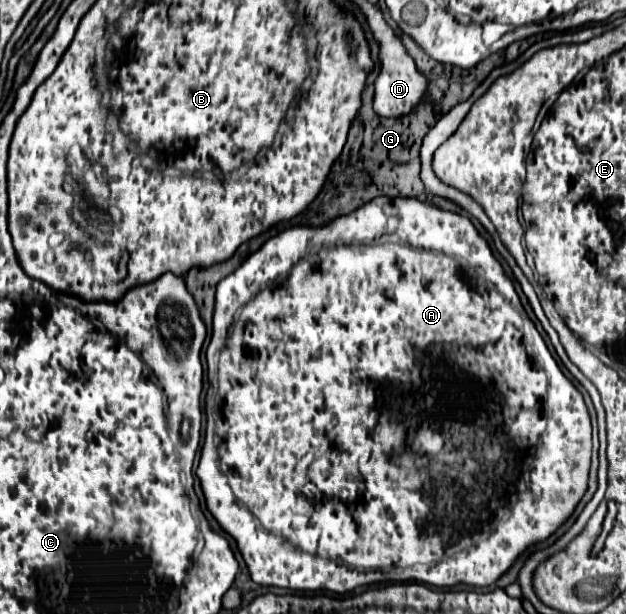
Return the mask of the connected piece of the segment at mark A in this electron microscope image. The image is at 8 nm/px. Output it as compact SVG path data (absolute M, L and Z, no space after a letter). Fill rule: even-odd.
M378 197L362 205L354 213L330 221L324 227L290 227L266 241L232 275L218 283L212 321L214 329L206 351L210 383L206 393L206 409L220 405L224 423L216 429L220 437L218 453L214 453L214 429L206 429L196 477L200 479L208 511L218 521L222 531L236 539L238 551L242 553L250 577L258 585L294 591L324 589L340 595L354 591L354 587L382 581L418 581L436 587L486 587L496 583L528 547L542 543L552 533L556 533L556 529L566 523L566 519L572 515L574 507L588 489L592 431L590 415L584 405L582 393L562 373L542 336L525 312L512 281L492 255L486 239L480 237L472 221L464 215L442 211L414 197ZM382 239L390 239L400 245L386 243ZM325 245L326 249L317 251ZM540 419L546 421L546 427L542 431Z

